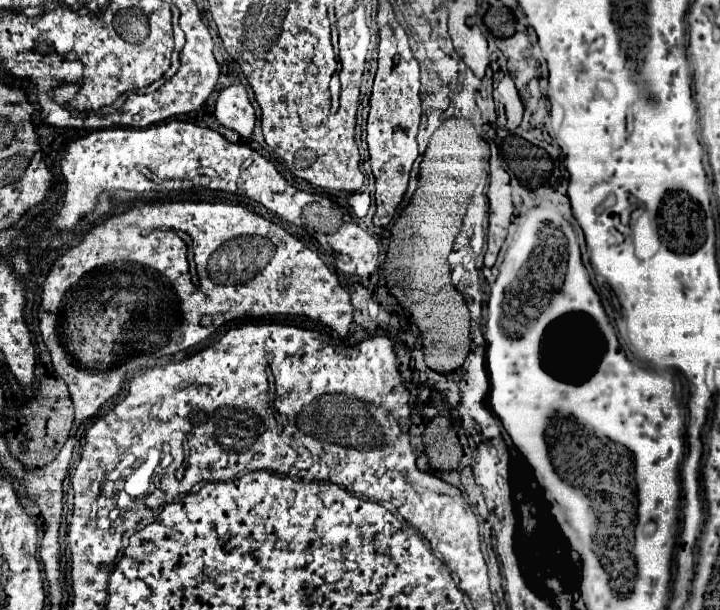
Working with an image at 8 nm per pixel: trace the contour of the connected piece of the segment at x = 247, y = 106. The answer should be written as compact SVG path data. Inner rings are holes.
M243 84L227 86L219 92L215 116L225 128L233 128L243 138L251 136L255 126L255 110L247 98L247 90Z

